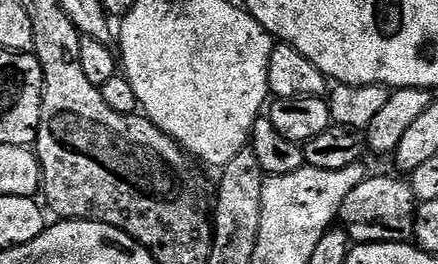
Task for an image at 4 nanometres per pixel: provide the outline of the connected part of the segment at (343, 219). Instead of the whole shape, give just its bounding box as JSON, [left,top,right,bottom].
[337,176,416,245]

